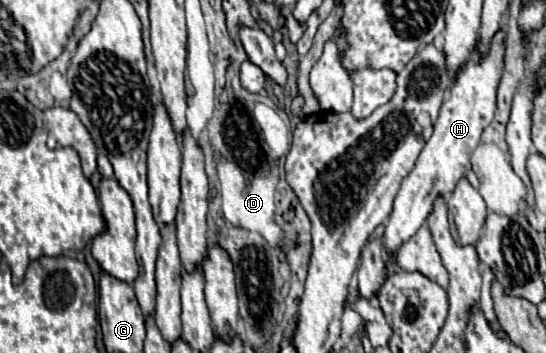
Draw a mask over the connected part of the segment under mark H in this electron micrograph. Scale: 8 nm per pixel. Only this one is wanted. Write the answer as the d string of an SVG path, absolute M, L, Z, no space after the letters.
M496 33L492 39L492 51L488 59L480 59L480 55L472 55L472 59L460 69L456 81L444 95L444 103L440 107L440 117L434 123L434 133L426 147L422 149L416 167L410 171L408 179L404 179L394 209L388 217L386 231L384 231L384 253L386 253L386 267L392 269L396 265L396 251L416 235L416 231L426 223L428 215L434 209L434 201L442 195L450 195L456 183L466 175L470 165L470 155L480 143L482 131L490 125L496 109L496 87L500 81L502 71L502 51L504 51L504 33Z

